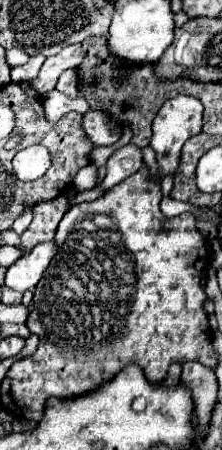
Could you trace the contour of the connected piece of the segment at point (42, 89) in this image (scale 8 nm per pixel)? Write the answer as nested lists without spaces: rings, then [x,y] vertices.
[[[80,44],[66,46],[62,52],[46,58],[46,62],[42,64],[38,76],[32,80],[32,86],[41,95],[50,92],[50,90],[54,90],[58,76],[64,70],[78,66],[78,62],[82,62],[82,48],[80,48]]]

